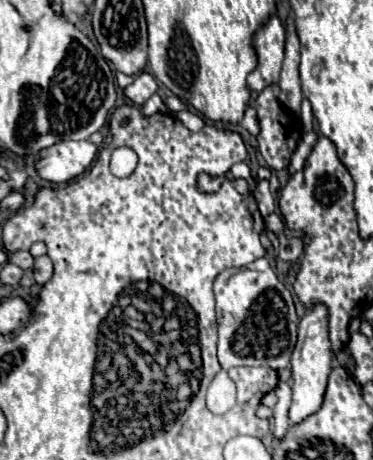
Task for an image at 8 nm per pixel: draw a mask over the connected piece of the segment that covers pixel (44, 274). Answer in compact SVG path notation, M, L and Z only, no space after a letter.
M42 255L38 259L34 259L34 279L36 283L42 287L50 281L52 277L52 261L48 255Z

